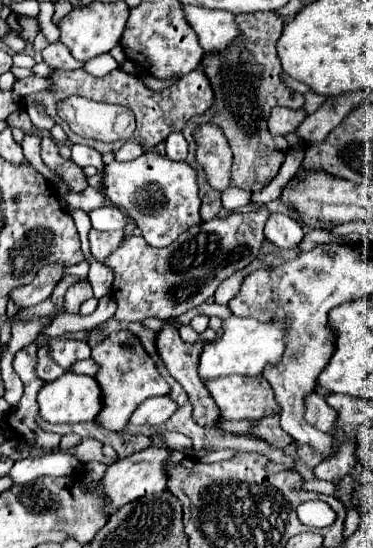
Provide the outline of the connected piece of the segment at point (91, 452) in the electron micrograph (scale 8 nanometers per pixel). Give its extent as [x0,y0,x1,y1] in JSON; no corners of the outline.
[52,439,120,465]

